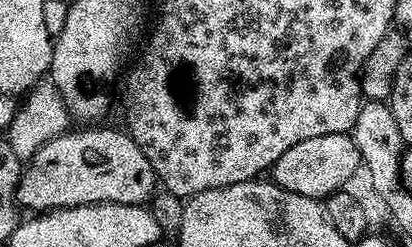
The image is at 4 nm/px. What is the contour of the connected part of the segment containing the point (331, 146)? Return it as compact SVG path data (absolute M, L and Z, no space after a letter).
M342 133L325 134L316 138L305 138L304 142L298 142L291 149L285 150L278 161L272 167L273 183L279 184L284 190L295 192L301 196L307 196L313 200L321 201L323 198L347 187L346 184L357 172L360 172L362 159L356 150L356 142L353 135Z

